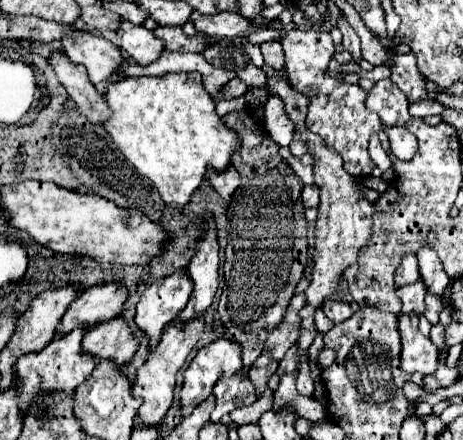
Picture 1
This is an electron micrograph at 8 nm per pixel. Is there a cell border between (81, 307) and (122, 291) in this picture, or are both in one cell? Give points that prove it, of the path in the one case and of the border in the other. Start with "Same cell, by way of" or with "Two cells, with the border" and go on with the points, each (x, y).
Same cell, by way of (93, 310)

